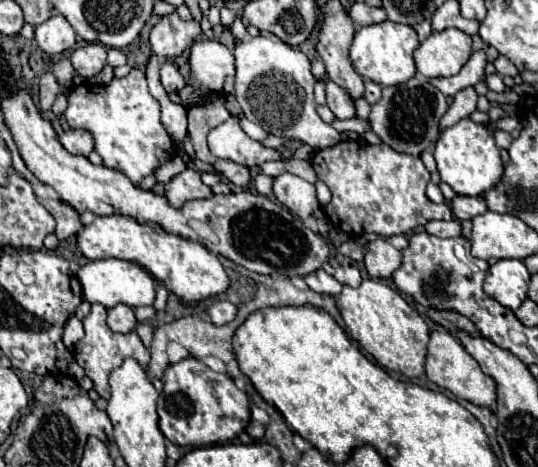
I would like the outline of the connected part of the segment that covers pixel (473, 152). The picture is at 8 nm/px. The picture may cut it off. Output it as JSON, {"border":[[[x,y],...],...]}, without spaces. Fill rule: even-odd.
{"border":[[[470,118],[460,120],[458,124],[446,128],[440,134],[436,142],[434,158],[436,158],[442,182],[450,184],[456,194],[464,194],[464,196],[480,196],[488,192],[500,182],[504,172],[500,150],[494,144],[494,136],[488,132],[484,124],[474,124]]]}

